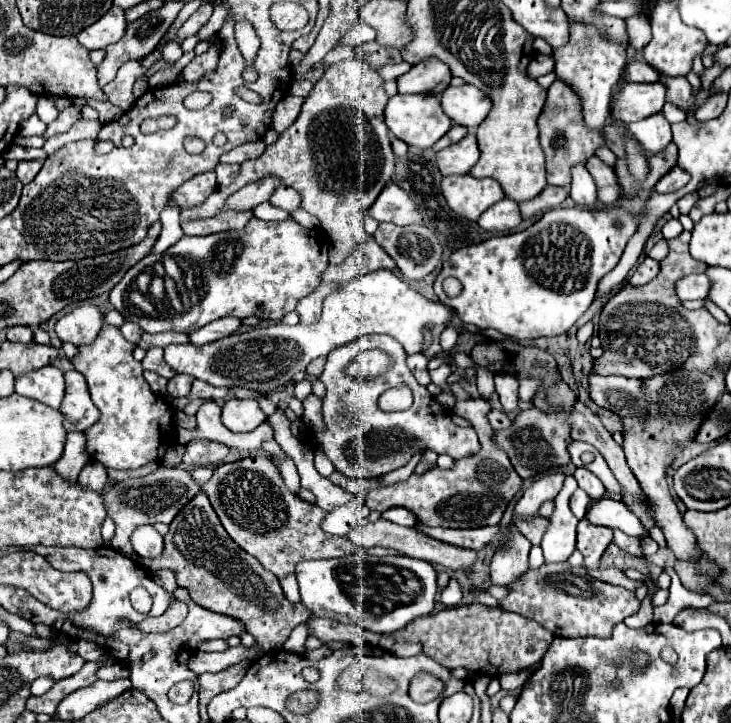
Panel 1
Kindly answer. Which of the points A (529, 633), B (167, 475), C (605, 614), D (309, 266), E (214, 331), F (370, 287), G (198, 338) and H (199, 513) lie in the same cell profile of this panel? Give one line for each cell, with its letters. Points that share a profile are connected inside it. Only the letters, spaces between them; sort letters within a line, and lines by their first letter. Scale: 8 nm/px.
A
B
C
D
E G
F
H

